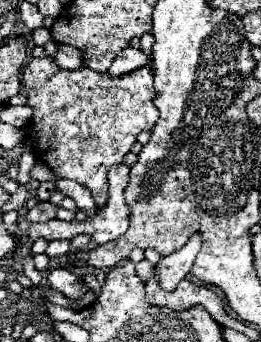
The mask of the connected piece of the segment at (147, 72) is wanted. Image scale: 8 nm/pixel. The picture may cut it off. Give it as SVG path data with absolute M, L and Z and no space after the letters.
M49 56L33 58L23 70L23 84L27 92L27 106L33 108L29 126L35 130L29 134L33 140L35 158L51 168L57 178L77 180L87 186L93 194L97 208L107 204L107 170L113 164L121 164L123 156L131 150L131 144L137 140L137 134L151 130L159 118L159 110L153 104L153 70L143 66L125 76L111 76L109 72L93 72L91 68L79 70L57 70L55 62Z

